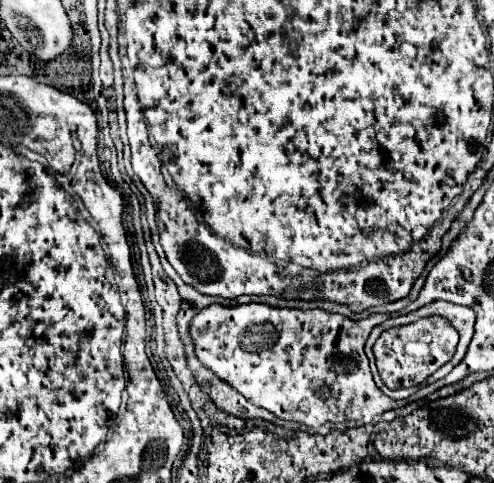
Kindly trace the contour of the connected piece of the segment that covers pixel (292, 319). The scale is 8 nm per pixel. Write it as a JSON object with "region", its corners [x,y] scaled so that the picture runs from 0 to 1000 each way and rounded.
{"region":[[[425,629],[385,667],[385,696],[401,745],[425,762],[449,791],[478,803],[506,836],[526,841],[555,861],[607,874],[628,886],[644,886],[660,874],[713,870],[725,882],[749,878],[773,853],[822,841],[822,828],[785,824],[753,787],[737,712],[757,675],[773,671],[798,650],[753,650],[737,663],[704,663],[688,650],[664,650],[656,642],[599,642],[599,638],[551,638],[543,629],[490,629],[449,634]]]}

